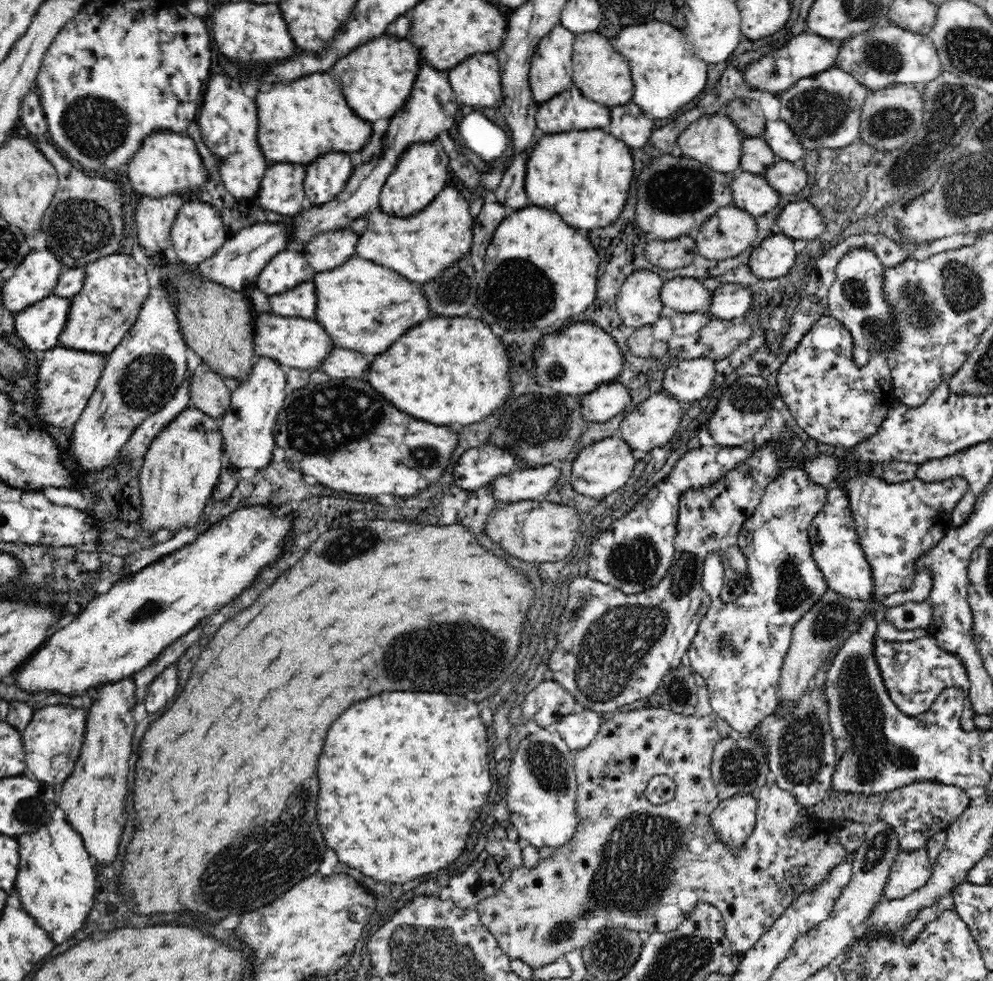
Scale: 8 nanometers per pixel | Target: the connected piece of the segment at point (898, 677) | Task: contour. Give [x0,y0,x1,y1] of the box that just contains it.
[874,633,977,731]

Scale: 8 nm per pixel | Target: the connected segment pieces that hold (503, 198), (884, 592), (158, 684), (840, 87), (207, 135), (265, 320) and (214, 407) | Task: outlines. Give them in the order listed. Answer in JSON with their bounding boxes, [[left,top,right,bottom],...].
[[492,154,526,208],[842,472,969,604],[146,666,178,714],[780,68,872,149],[199,74,268,198],[251,313,335,371],[189,362,231,419]]

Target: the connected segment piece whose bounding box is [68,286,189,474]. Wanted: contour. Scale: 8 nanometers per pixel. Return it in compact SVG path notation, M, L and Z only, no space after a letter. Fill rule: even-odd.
M151 288L133 328L103 363L98 386L72 427L74 434L68 456L78 464L82 474L114 466L121 448L141 422L170 402L182 382L189 380L186 376L186 350L189 346L182 336L171 302L162 288Z

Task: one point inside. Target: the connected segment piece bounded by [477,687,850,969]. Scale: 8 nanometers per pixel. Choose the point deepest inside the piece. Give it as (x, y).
(632, 864)

